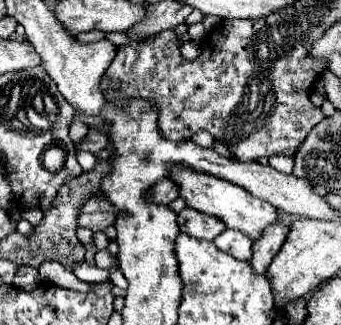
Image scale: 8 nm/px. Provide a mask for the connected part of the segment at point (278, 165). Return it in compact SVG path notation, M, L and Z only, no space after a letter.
M270 157L268 163L272 163L274 169L284 171L284 173L292 173L292 167L294 167L294 159L292 157Z

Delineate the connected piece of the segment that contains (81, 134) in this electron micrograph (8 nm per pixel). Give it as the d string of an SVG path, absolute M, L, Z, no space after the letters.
M74 121L74 123L70 125L70 137L72 137L72 141L74 141L76 145L86 137L86 133L88 133L88 127L86 127L82 121Z

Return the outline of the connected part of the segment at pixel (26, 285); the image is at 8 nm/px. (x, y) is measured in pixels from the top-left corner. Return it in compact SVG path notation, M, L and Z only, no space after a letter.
M20 265L18 271L16 271L16 277L14 277L14 287L18 289L24 289L24 291L32 291L36 289L40 283L38 279L38 271L34 267L26 267L26 265Z

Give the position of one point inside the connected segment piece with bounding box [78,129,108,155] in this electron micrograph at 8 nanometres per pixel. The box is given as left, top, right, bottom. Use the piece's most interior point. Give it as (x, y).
(95, 142)

